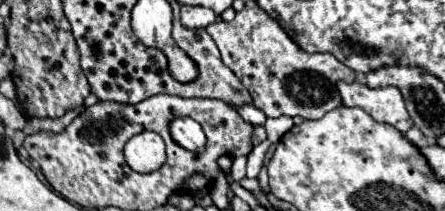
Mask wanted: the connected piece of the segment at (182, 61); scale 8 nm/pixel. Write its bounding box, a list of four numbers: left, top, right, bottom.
[167,51,199,83]

